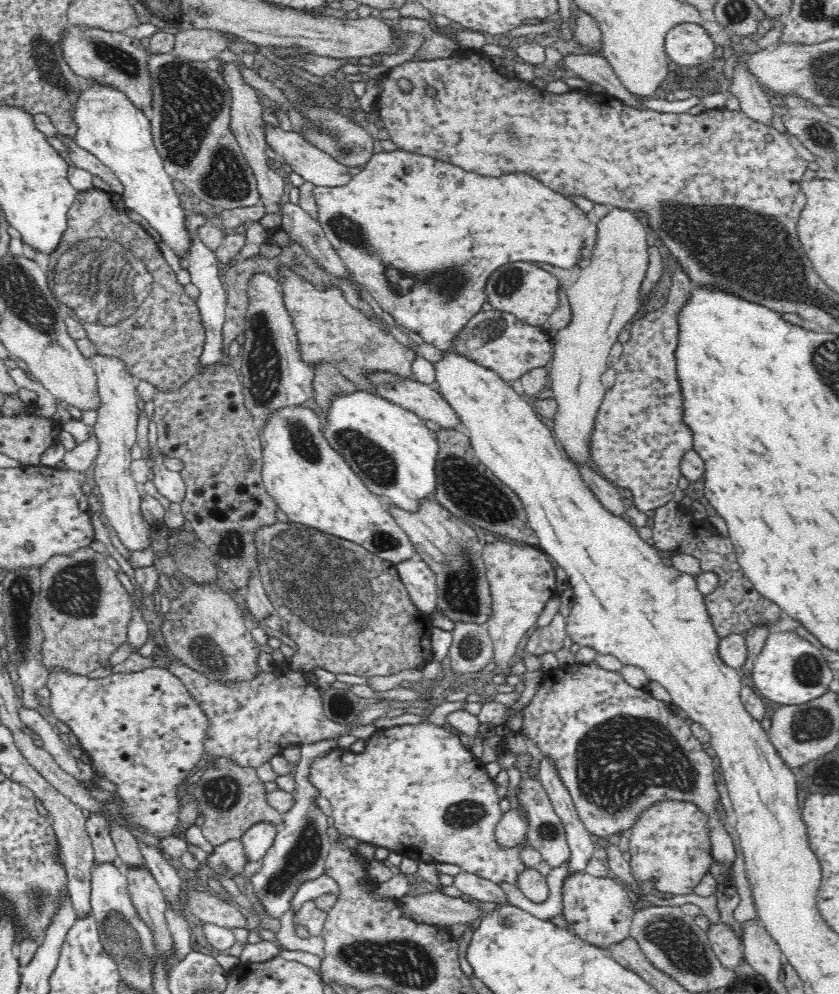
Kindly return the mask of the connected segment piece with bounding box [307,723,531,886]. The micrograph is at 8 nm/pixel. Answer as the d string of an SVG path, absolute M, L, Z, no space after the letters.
M418 723L418 724L404 724L394 726L390 730L378 728L377 731L370 736L365 742L364 752L356 754L352 750L341 749L337 746L335 749L330 749L328 752L315 756L310 763L307 772L307 781L318 793L320 797L325 798L333 808L331 816L334 819L333 826L338 830L338 841L342 841L347 837L354 837L362 843L368 843L373 847L387 848L390 851L397 852L406 858L414 858L414 860L434 863L456 864L460 866L464 872L471 872L472 874L481 876L486 880L492 881L494 884L512 884L518 886L519 876L530 870L520 858L520 852L530 848L529 841L524 842L523 848L503 846L495 837L495 828L503 815L500 810L500 796L496 794L496 787L493 780L486 773L485 764L480 759L464 747L460 741L460 737L452 734L446 730L445 727L435 725L434 723Z

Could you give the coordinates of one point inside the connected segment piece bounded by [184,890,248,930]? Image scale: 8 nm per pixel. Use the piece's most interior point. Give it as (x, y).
(211, 910)

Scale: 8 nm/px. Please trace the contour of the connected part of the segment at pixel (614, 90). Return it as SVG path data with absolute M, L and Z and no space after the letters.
M568 54L564 58L566 68L572 74L580 76L584 81L598 84L606 89L607 93L612 94L616 99L624 101L627 105L640 107L641 104L634 99L623 83L618 79L617 74L609 63L600 55L591 54Z

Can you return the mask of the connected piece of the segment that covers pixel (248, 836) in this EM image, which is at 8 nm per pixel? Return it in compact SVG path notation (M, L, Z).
M260 821L253 824L241 836L248 859L262 861L267 852L274 846L276 834L278 834L276 824L270 821Z

